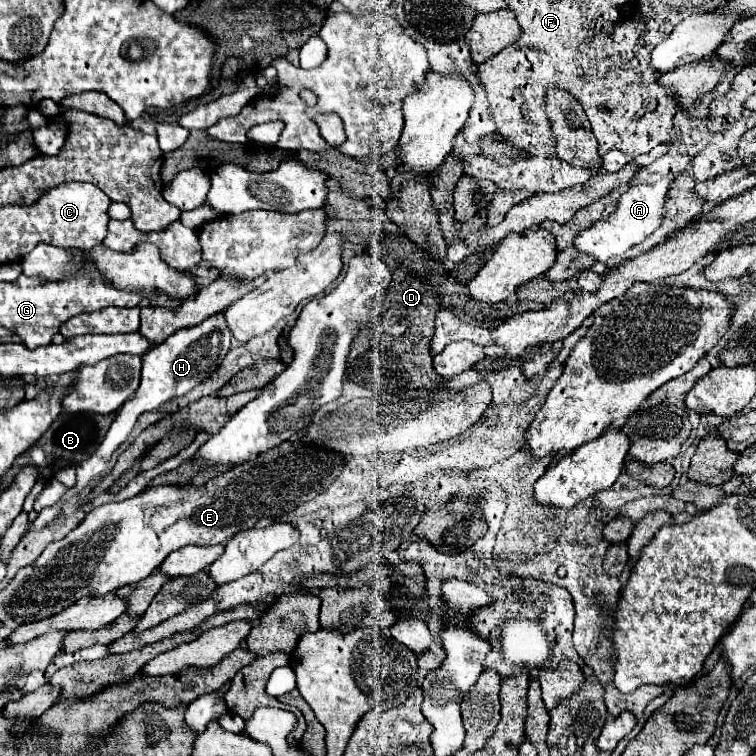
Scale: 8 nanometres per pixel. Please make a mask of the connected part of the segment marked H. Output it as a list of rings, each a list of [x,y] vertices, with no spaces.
[[[216,314],[214,318],[206,318],[206,322],[202,322],[198,326],[178,330],[166,342],[162,342],[158,346],[152,346],[146,354],[142,354],[142,378],[140,378],[136,394],[128,402],[124,402],[124,406],[114,414],[114,420],[112,420],[104,440],[94,450],[94,454],[90,458],[82,460],[82,464],[76,466],[76,486],[68,488],[68,492],[54,506],[44,508],[38,514],[38,518],[34,522],[30,522],[28,530],[42,530],[42,528],[46,528],[52,520],[58,518],[58,514],[62,512],[62,506],[66,504],[66,500],[70,500],[72,496],[82,494],[82,490],[94,478],[106,476],[106,466],[108,466],[108,460],[110,460],[112,452],[128,438],[128,434],[132,432],[138,416],[142,412],[146,412],[146,410],[154,410],[154,408],[162,406],[168,400],[184,396],[194,386],[198,386],[202,380],[206,380],[212,372],[216,372],[220,368],[226,352],[230,350],[230,340],[232,340],[232,334],[230,334],[230,330],[226,330],[226,324],[222,322],[222,314]]]

